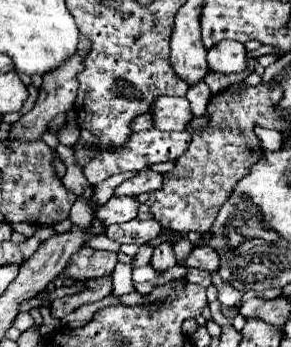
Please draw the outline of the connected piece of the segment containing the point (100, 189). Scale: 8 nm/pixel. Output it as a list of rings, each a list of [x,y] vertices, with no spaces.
[[[122,172],[122,174],[114,174],[110,178],[106,178],[100,186],[94,186],[94,200],[98,206],[102,206],[106,200],[110,200],[114,196],[114,188],[118,184],[122,184],[124,180],[128,180],[130,176],[136,176],[138,172]]]

